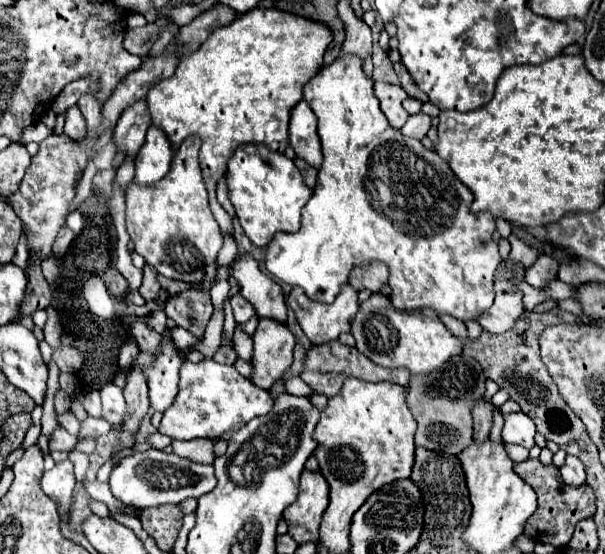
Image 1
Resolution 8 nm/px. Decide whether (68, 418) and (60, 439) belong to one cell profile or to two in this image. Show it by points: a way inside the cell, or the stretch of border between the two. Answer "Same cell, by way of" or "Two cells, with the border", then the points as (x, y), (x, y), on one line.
Two cells, with the border (58, 425), (63, 426), (73, 436), (78, 436)

